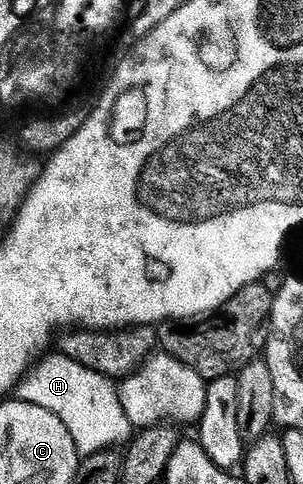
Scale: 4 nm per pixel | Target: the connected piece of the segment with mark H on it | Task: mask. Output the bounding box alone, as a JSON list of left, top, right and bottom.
[18,355,133,455]

